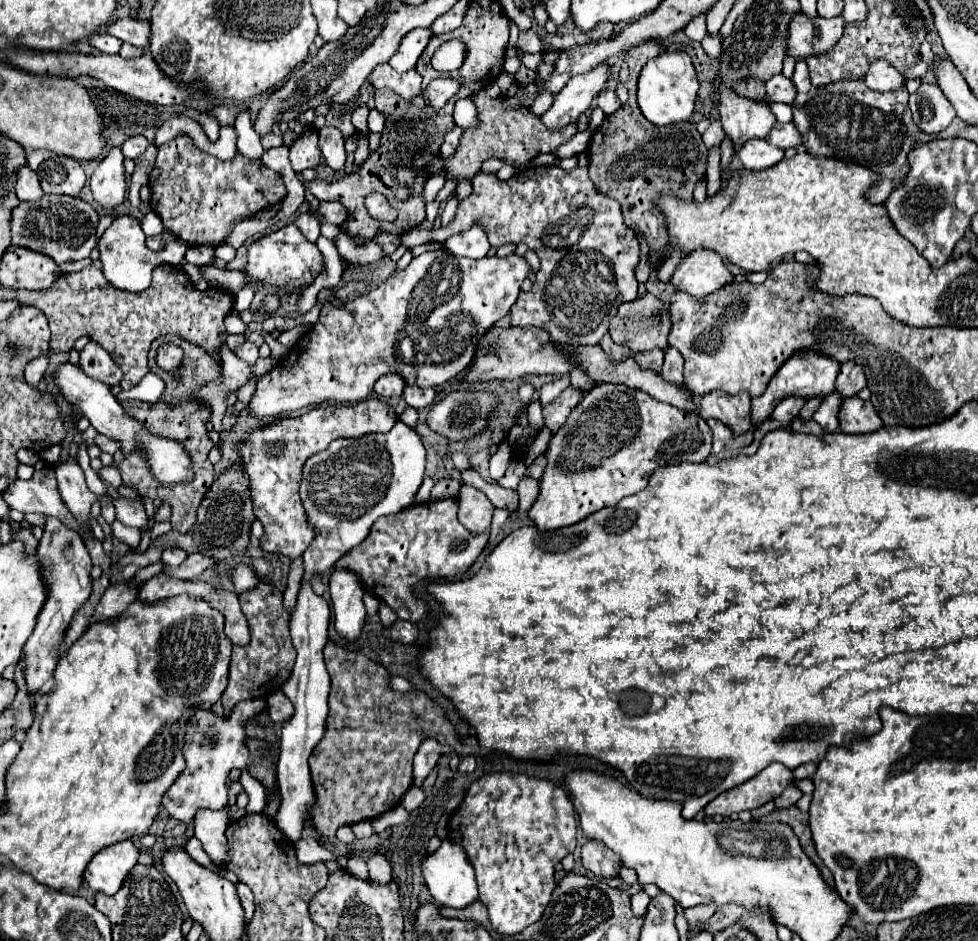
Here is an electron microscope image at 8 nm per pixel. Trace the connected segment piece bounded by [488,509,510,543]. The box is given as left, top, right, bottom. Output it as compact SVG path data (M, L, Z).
M505 509L494 510L492 524L491 524L491 531L490 531L491 536L488 543L491 543L492 541L495 540L500 530L500 527L504 525L509 515L510 515L510 512L508 510L505 510Z

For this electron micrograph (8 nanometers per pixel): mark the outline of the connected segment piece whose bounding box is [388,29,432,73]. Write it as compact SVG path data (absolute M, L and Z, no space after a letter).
M412 29L402 39L402 45L398 45L398 49L396 49L394 57L390 57L388 65L392 69L396 69L398 73L406 73L408 69L414 69L420 53L428 45L430 37L432 37L432 31L430 29Z

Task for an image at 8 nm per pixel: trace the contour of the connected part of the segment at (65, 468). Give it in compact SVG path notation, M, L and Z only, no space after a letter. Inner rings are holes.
M64 459L56 465L56 479L62 499L66 501L68 509L76 515L80 525L90 525L90 505L98 501L98 497L86 487L84 471L74 459Z

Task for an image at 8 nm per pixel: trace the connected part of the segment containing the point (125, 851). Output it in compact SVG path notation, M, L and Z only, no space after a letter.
M122 841L102 849L86 867L86 883L94 891L114 895L130 869L138 865L140 849L132 841Z

